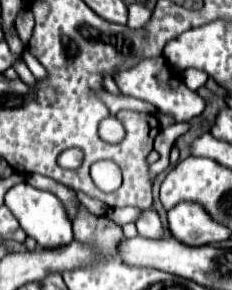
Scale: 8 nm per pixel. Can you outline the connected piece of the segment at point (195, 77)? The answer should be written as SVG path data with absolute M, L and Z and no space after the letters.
M188 68L186 70L186 77L184 77L183 81L185 85L196 91L200 87L204 86L208 80L208 75L202 70L197 70L196 68Z

